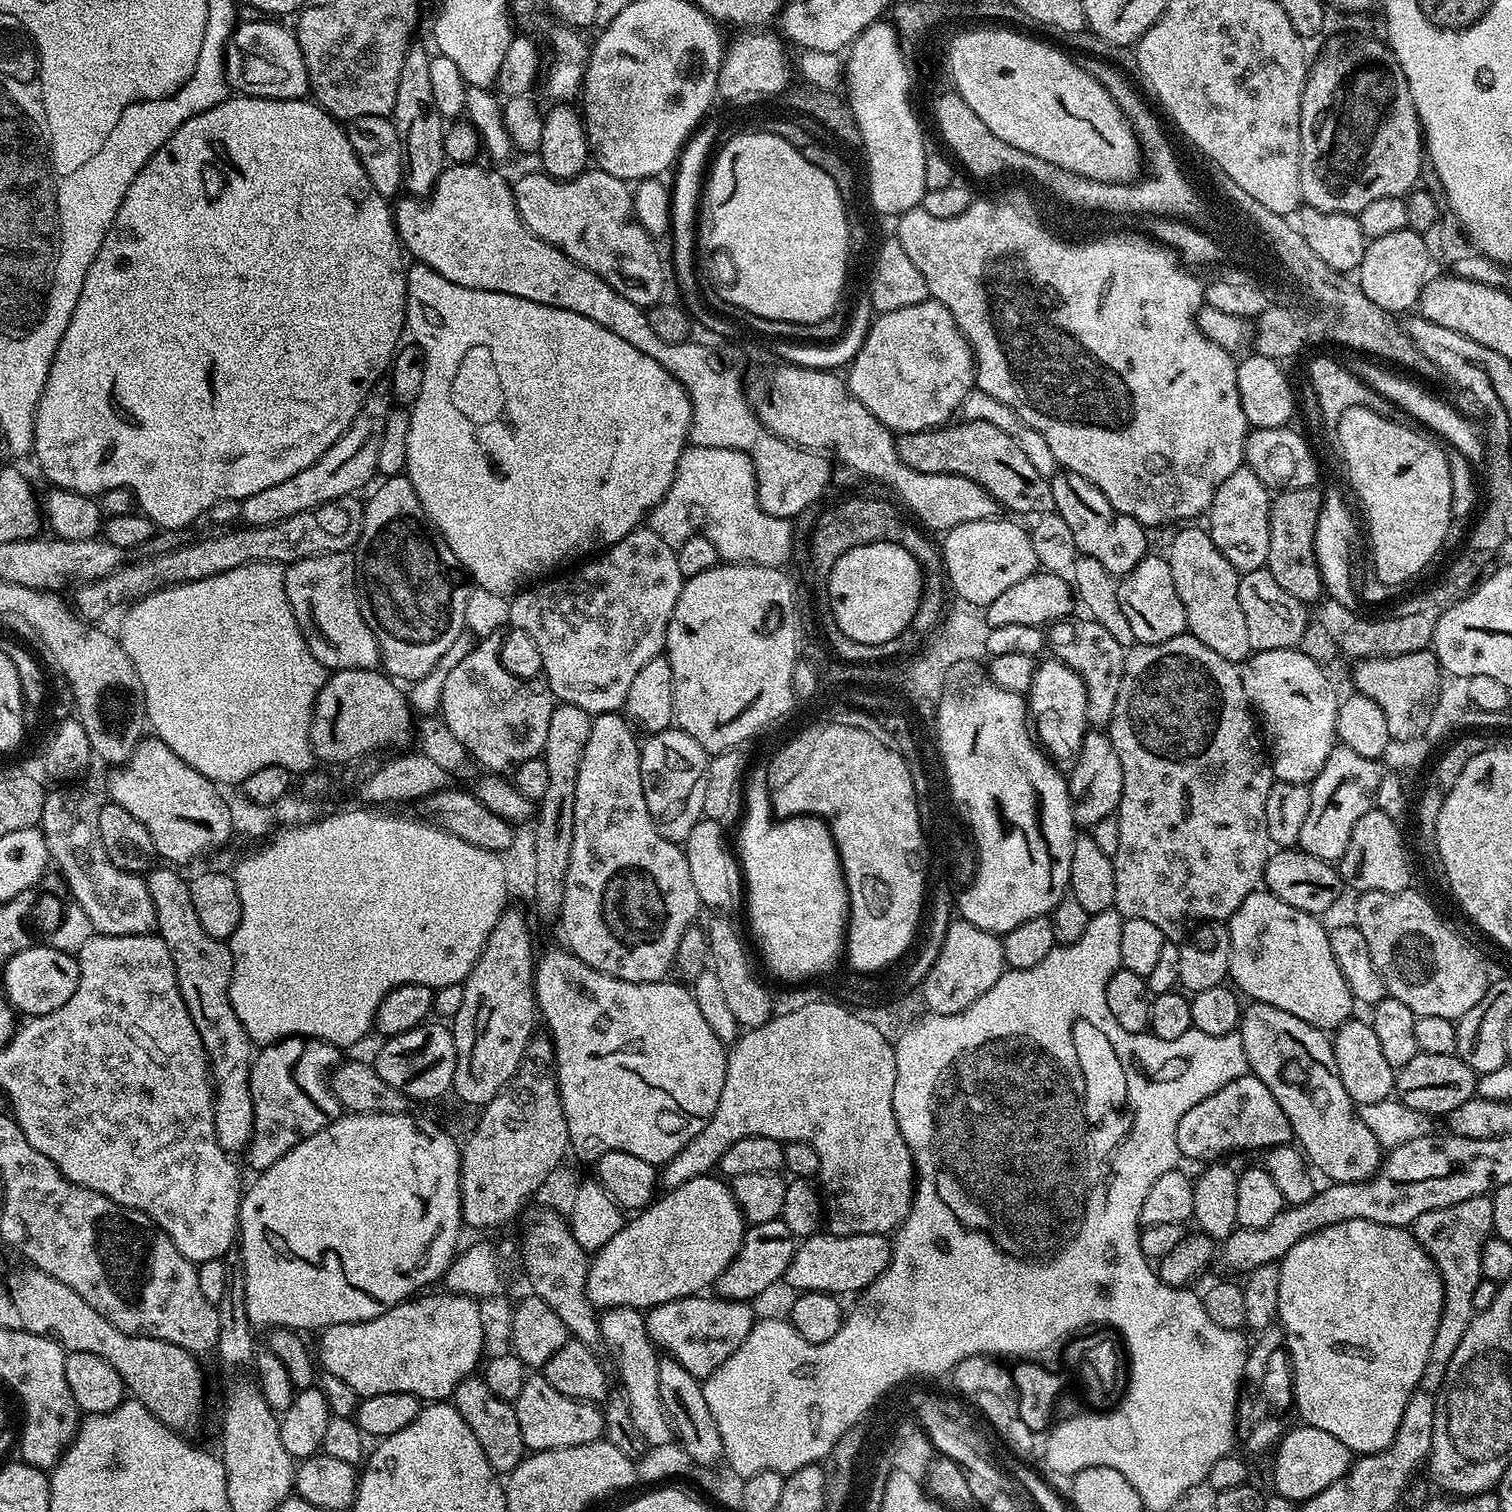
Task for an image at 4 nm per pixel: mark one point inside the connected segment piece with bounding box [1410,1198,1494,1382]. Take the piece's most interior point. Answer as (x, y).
(1453, 1237)

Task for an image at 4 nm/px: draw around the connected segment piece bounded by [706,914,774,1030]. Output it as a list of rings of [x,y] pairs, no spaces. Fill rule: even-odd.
[[[716,914],[713,916],[716,917],[709,924],[706,924],[711,971],[718,974],[718,983],[722,986],[726,1003],[728,1003],[736,1021],[739,1022],[741,1029],[747,1030],[762,1026],[774,1015],[772,1000],[768,997],[767,990],[760,985],[760,980],[756,977],[751,962],[748,961],[748,952],[744,949],[744,940],[736,933],[735,926],[724,917],[727,915]]]

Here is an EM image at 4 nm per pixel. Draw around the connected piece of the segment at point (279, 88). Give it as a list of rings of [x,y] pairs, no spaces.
[[[252,18],[237,23],[224,49],[224,78],[229,89],[245,96],[265,96],[268,100],[303,100],[309,95],[308,71],[302,58],[302,50],[296,41],[295,31],[291,27],[283,28],[283,23],[268,18]]]

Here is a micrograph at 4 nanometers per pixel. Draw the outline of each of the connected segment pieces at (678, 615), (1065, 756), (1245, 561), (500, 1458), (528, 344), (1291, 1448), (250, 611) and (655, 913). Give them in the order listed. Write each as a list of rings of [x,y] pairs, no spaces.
[[[721,562],[710,570],[702,570],[702,574],[687,577],[678,594],[678,602],[674,602],[674,614],[670,614],[670,622],[666,626],[664,639],[664,652],[670,662],[670,670],[674,670],[674,717],[675,727],[682,729],[698,746],[702,746],[709,754],[724,752],[728,748],[741,747],[751,736],[756,736],[767,724],[780,720],[797,703],[794,686],[791,678],[794,676],[794,666],[798,659],[798,643],[796,640],[796,627],[798,625],[798,605],[796,596],[792,593],[792,584],[788,576],[780,568],[767,568],[757,564],[730,564]]]
[[[1055,658],[1041,659],[1036,665],[1032,685],[1026,693],[1028,715],[1034,735],[1045,753],[1057,765],[1068,766],[1080,753],[1085,732],[1090,725],[1086,718],[1086,686],[1070,666]]]
[[[1242,466],[1238,470],[1234,470],[1234,474],[1230,474],[1230,478],[1226,478],[1226,482],[1222,482],[1222,486],[1218,486],[1212,504],[1206,513],[1206,521],[1208,520],[1206,531],[1208,537],[1214,542],[1214,546],[1218,546],[1222,558],[1226,558],[1226,562],[1230,562],[1230,566],[1234,566],[1237,573],[1253,572],[1267,565],[1270,554],[1271,505],[1270,489],[1259,480],[1250,467]]]
[[[473,1374],[462,1381],[451,1394],[450,1402],[462,1414],[466,1426],[474,1430],[474,1438],[478,1438],[478,1446],[482,1446],[482,1454],[486,1454],[486,1462],[498,1474],[512,1472],[524,1459],[526,1449],[522,1430],[518,1430],[518,1414],[509,1401],[498,1398],[490,1386],[486,1386],[483,1375]]]
[[[419,262],[413,263],[406,272],[404,310],[407,331],[410,336],[412,332],[411,339],[424,352],[426,366],[426,374],[422,374],[422,390],[410,406],[406,475],[414,486],[432,527],[448,543],[454,558],[458,558],[460,567],[479,587],[501,594],[515,593],[555,573],[555,568],[567,560],[579,561],[581,558],[603,553],[612,545],[622,542],[626,534],[647,521],[649,512],[658,506],[658,502],[662,502],[662,498],[670,490],[676,477],[680,455],[689,443],[692,403],[674,374],[654,362],[654,358],[642,354],[642,350],[634,350],[634,346],[618,338],[618,334],[610,334],[610,330],[598,326],[598,322],[590,322],[590,318],[574,310],[555,308],[547,302],[530,302],[514,294],[458,286],[442,278],[442,274],[430,270],[430,266]]]
[[[1300,1422],[1297,1428],[1292,1428],[1281,1435],[1275,1449],[1276,1457],[1272,1460],[1272,1484],[1275,1495],[1286,1498],[1293,1502],[1303,1502],[1310,1499],[1311,1496],[1318,1495],[1322,1490],[1326,1490],[1326,1486],[1330,1486],[1334,1482],[1338,1482],[1338,1478],[1342,1478],[1352,1468],[1354,1454],[1342,1442],[1338,1442],[1338,1438],[1334,1438],[1334,1434],[1326,1434],[1326,1430],[1318,1430],[1314,1426]]]
[[[263,562],[243,564],[237,568],[219,572],[217,576],[211,576],[205,580],[190,580],[186,584],[164,586],[159,590],[152,590],[143,598],[137,599],[132,606],[133,608],[125,614],[124,621],[120,624],[118,639],[124,645],[126,654],[133,662],[138,677],[141,678],[151,731],[156,731],[153,733],[158,739],[166,742],[166,746],[170,746],[170,750],[174,750],[174,754],[178,754],[182,762],[194,766],[198,774],[202,774],[213,782],[221,782],[220,780],[243,782],[246,778],[250,778],[250,774],[262,770],[262,766],[282,766],[294,774],[307,774],[313,771],[314,757],[310,742],[312,707],[322,686],[327,682],[330,672],[314,658],[294,618],[294,610],[286,598],[284,568],[281,565]]]
[[[601,712],[593,719],[590,738],[582,754],[582,766],[578,766],[578,791],[574,794],[574,846],[570,846],[570,870],[566,870],[566,894],[560,907],[558,925],[560,924],[560,932],[564,935],[563,947],[573,952],[582,962],[586,962],[586,966],[626,982],[654,984],[665,979],[666,973],[671,969],[674,954],[678,950],[678,942],[682,939],[682,934],[686,934],[686,930],[693,927],[695,920],[692,919],[702,912],[702,905],[698,898],[698,890],[694,890],[694,882],[690,878],[690,866],[684,857],[683,847],[677,841],[662,838],[646,806],[646,798],[642,794],[640,769],[642,744],[636,739],[637,733],[620,712]]]

